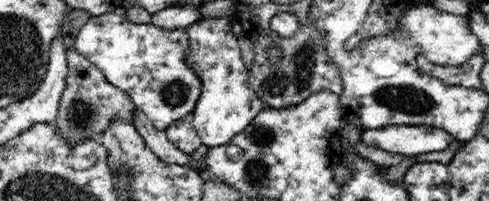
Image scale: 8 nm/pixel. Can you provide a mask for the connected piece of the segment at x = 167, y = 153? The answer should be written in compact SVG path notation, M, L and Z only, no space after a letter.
M137 108L137 113L133 117L133 126L135 130L141 134L141 137L146 141L147 147L161 160L169 164L177 164L188 166L189 154L183 153L175 147L174 143L169 141L166 130L157 130L147 118Z

